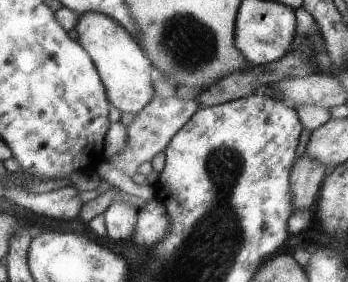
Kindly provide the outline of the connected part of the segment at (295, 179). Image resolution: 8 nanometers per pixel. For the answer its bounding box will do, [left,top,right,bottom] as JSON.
[290,151,328,211]

